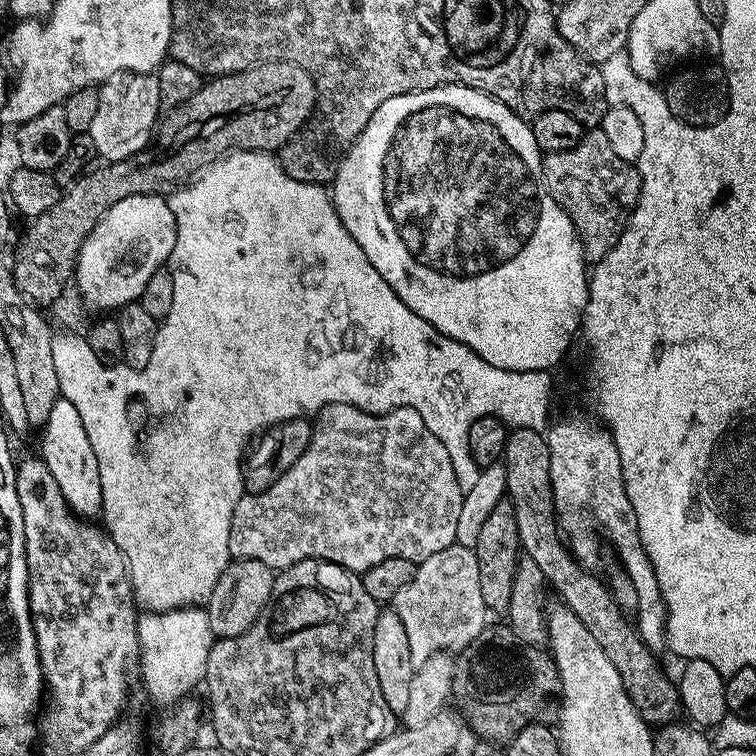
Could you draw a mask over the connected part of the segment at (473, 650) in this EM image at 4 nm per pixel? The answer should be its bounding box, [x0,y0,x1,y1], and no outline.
[452,623,560,742]

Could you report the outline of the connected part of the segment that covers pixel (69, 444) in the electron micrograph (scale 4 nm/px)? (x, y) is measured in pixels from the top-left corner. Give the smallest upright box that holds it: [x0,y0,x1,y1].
[38,400,102,518]

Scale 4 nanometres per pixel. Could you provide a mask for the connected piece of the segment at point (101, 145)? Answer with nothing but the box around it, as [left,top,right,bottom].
[86,72,162,162]

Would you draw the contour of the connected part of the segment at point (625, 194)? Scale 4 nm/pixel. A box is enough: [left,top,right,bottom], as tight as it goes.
[542,130,640,266]

